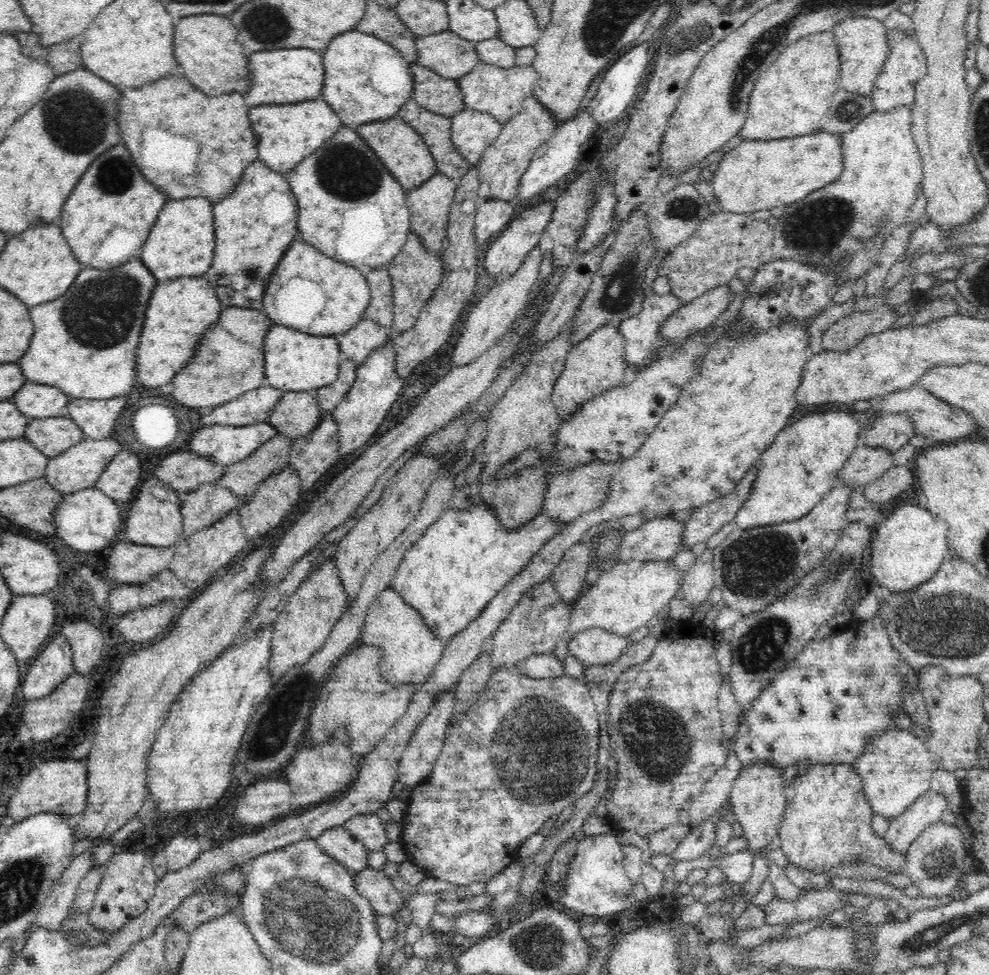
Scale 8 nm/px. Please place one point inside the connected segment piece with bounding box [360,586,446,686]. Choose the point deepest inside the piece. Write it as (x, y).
(410, 652)

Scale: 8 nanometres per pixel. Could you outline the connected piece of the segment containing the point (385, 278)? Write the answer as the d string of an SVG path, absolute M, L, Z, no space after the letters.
M374 268L368 273L366 280L370 285L370 304L364 310L364 317L390 328L394 322L394 295L388 268Z

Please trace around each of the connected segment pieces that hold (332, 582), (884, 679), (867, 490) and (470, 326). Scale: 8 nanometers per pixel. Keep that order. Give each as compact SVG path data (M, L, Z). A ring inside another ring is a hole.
M333 556L304 580L274 625L272 656L269 664L273 683L278 682L286 672L296 672L300 665L310 660L314 652L320 650L320 646L324 646L324 642L349 605L347 598Z
M878 617L862 622L856 630L848 630L836 636L830 636L826 640L816 640L814 638L804 646L802 652L796 655L796 658L791 661L784 670L780 670L776 678L769 681L768 686L762 690L759 698L752 704L751 708L741 714L741 722L739 723L737 732L734 734L734 749L737 757L740 759L741 768L752 764L752 762L763 762L764 764L773 764L777 768L781 768L781 772L785 772L788 766L798 763L799 760L808 760L810 764L854 764L866 750L866 742L870 738L880 736L882 732L888 730L888 726L894 723L894 714L905 712L904 698L905 688L918 688L918 669L908 665L908 661L892 647L889 631L886 624Z
M911 465L888 468L882 476L864 485L863 494L875 503L887 503L899 494L908 492L915 484Z
M534 246L534 250L528 252L528 256L524 258L520 268L508 280L500 279L498 284L489 290L486 297L480 298L479 302L473 306L451 356L453 366L466 366L466 364L474 362L482 353L500 342L500 339L525 309L525 304L537 284L540 264L544 260L543 256L543 250L539 246Z

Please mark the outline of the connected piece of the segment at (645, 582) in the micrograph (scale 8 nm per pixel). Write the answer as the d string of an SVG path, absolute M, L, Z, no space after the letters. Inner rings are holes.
M632 559L617 563L602 571L594 585L585 586L582 595L571 604L570 632L576 634L602 628L618 636L628 637L656 618L665 606L669 606L684 582L685 574L680 574L676 566L666 561L642 562Z

